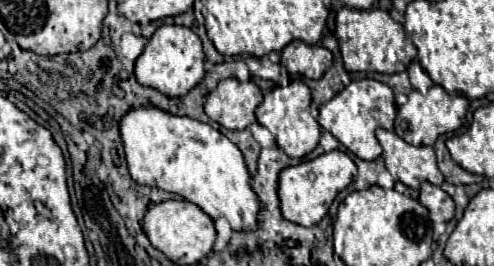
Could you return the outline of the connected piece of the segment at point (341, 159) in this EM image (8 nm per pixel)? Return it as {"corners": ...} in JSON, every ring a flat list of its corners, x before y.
{"corners":[[332,150,314,160,306,160,296,166,284,168,278,180,278,198,282,216,300,226,318,224,328,214,328,208,336,198,336,194,344,190,354,180,354,176,356,176,356,164,342,150]]}

